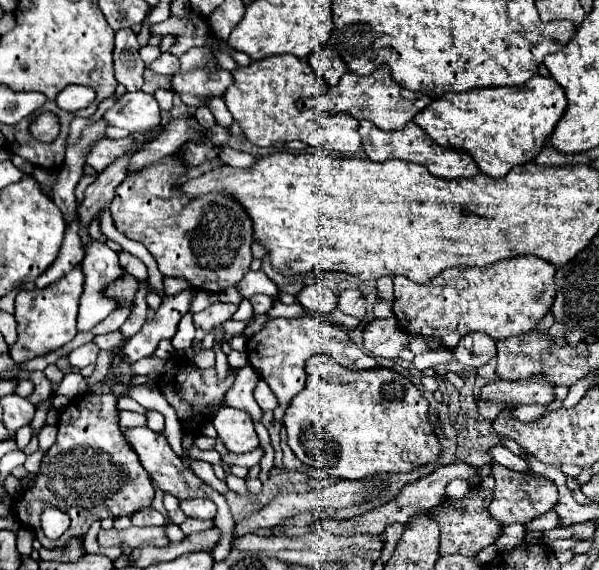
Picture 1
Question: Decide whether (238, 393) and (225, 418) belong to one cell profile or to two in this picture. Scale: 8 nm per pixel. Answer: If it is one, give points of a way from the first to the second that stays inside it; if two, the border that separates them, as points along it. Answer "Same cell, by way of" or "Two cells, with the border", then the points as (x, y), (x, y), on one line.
Two cells, with the border (220, 407), (235, 407), (236, 409), (246, 411), (246, 413), (248, 413), (248, 415), (250, 415), (250, 417), (253, 419), (253, 422)

